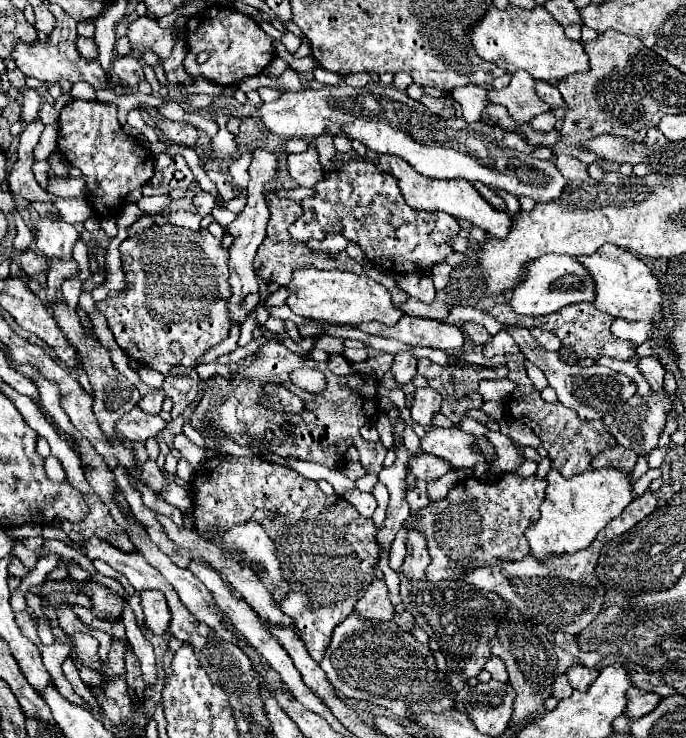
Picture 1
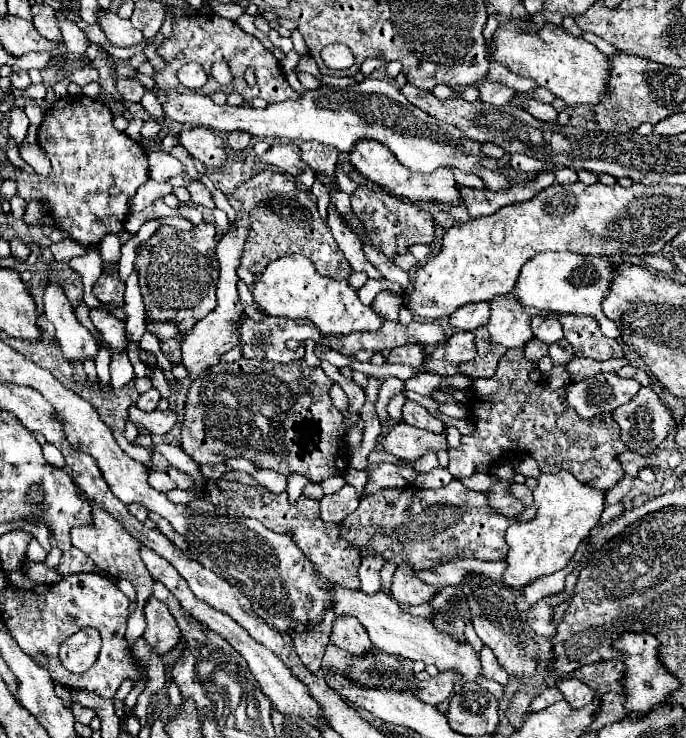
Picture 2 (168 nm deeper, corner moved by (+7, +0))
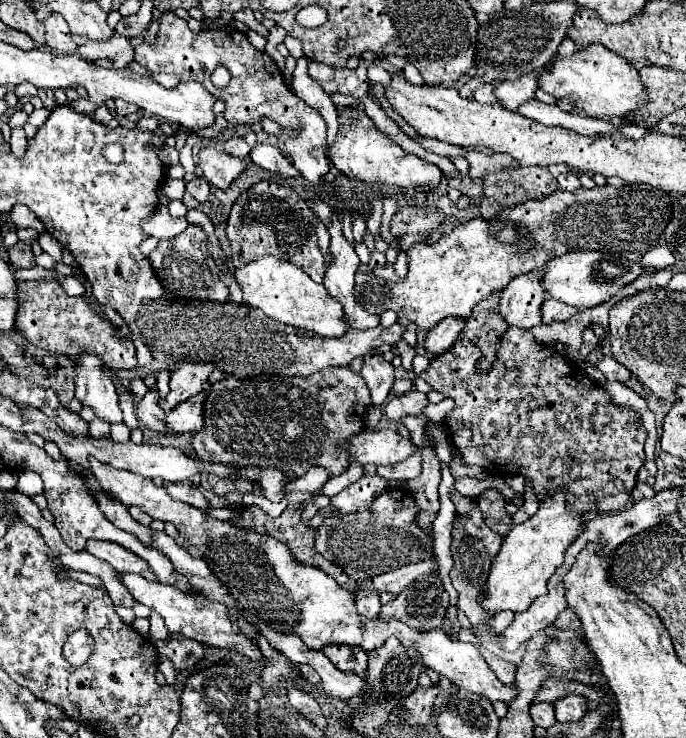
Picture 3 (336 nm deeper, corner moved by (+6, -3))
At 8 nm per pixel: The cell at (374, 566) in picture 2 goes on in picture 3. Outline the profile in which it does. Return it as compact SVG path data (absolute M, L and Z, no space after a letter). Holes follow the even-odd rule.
M369 592L369 596L357 596L357 610L359 614L367 618L375 618L379 614L381 602L379 602L379 592Z

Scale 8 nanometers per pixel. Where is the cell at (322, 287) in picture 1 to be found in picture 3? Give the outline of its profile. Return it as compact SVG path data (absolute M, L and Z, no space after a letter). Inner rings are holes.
M275 256L259 258L243 268L237 268L235 278L243 290L245 304L263 310L267 316L283 324L313 330L323 338L343 336L351 328L349 322L345 320L341 302L333 300L333 296L325 292L323 284L315 284L301 268L289 264L287 260L277 260Z

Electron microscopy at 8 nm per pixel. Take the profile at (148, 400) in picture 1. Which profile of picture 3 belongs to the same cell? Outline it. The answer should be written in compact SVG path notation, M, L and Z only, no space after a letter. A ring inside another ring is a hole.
M149 390L145 394L145 398L137 404L135 412L137 412L139 422L143 422L145 428L157 430L157 432L167 432L167 428L165 428L165 412L159 406L157 390Z

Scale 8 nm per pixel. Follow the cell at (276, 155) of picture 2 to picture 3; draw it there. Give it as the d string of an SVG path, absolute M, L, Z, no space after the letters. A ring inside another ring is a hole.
M267 144L255 146L249 152L249 156L259 168L277 172L277 174L281 174L285 178L301 178L301 172L297 172L297 168L293 168L293 164L285 158L285 154L275 146L267 146Z

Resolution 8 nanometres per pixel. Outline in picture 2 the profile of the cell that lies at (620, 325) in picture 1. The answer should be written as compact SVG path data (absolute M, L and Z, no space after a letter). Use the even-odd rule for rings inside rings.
M544 251L532 257L520 271L516 283L516 297L526 307L536 307L540 311L554 311L554 313L578 313L578 315L592 315L596 317L602 333L610 339L618 339L620 331L614 321L610 321L602 313L602 301L610 293L610 285L616 277L616 263L606 257L584 257L578 253L562 251L552 253Z

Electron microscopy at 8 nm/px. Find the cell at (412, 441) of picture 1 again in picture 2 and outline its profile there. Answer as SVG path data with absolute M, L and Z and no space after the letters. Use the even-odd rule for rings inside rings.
M396 393L396 395L390 399L390 403L388 403L388 413L390 413L390 417L392 417L396 423L402 421L402 405L404 405L404 401L406 401L406 397L404 397L402 393Z

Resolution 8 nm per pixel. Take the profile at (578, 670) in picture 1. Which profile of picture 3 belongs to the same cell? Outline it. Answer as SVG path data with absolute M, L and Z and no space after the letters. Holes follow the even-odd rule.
M565 696L561 700L557 700L555 704L555 716L557 716L557 722L573 722L573 720L579 720L581 716L585 716L587 708L585 708L585 700L583 696Z

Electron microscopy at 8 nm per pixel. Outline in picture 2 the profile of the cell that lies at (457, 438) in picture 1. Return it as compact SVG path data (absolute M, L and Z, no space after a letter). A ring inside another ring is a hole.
M398 423L398 425L388 427L388 431L380 437L380 447L384 451L392 453L394 457L416 461L428 449L440 451L442 447L448 447L448 445L446 445L444 435L428 433L424 429L416 429L408 423Z

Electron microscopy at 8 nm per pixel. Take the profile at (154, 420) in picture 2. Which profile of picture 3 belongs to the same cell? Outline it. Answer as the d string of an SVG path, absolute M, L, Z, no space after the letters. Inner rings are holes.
M199 392L197 396L191 396L191 400L177 404L177 408L167 412L165 426L177 434L199 432L203 428L203 400L205 394Z

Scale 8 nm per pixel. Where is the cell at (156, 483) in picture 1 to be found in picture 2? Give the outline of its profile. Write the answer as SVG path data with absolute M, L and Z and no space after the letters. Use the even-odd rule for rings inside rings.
M150 471L150 477L148 477L148 483L160 491L160 493L168 493L170 489L176 489L176 483L166 475L166 473L160 473L160 471Z

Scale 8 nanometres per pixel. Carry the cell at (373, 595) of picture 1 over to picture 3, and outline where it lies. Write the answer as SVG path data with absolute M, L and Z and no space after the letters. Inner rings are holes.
M333 644L333 646L325 646L323 652L339 670L365 676L365 672L367 672L367 652L363 652L361 648L353 648L353 646L347 646L347 644L341 644L341 646Z

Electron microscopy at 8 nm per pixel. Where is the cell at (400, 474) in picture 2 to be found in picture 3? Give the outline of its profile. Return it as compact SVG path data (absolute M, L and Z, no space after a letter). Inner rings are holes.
M363 474L357 482L331 496L331 506L337 508L341 514L363 512L383 490L387 490L387 486L387 478L381 478L379 474Z

